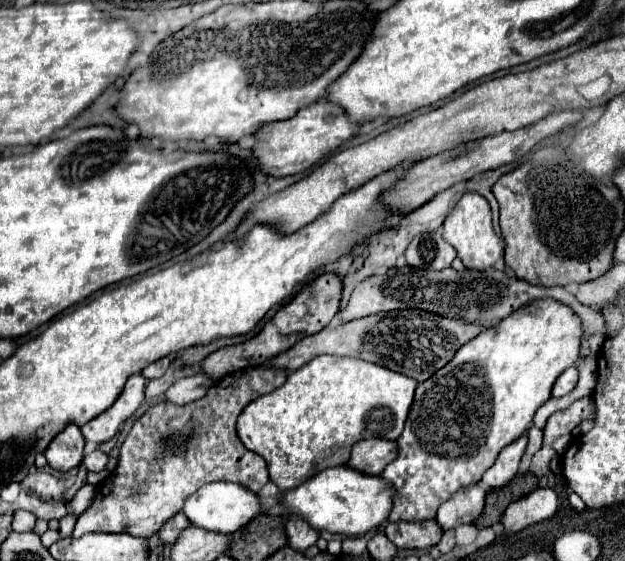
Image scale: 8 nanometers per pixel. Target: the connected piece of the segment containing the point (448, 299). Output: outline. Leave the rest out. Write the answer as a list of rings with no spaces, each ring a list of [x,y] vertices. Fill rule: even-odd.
[[[403,267],[403,269],[389,269],[385,275],[375,275],[365,279],[363,283],[359,283],[355,287],[355,291],[349,297],[347,307],[339,313],[339,323],[349,323],[355,319],[363,319],[367,315],[375,315],[375,313],[387,313],[387,311],[395,311],[395,309],[409,309],[409,307],[417,307],[417,309],[425,309],[425,311],[437,311],[443,315],[453,315],[457,319],[477,319],[479,323],[499,323],[505,317],[509,317],[513,311],[521,309],[525,303],[531,303],[533,299],[555,299],[559,303],[569,305],[577,315],[581,315],[581,323],[583,323],[583,337],[591,337],[591,335],[601,335],[607,337],[607,321],[599,311],[593,311],[581,303],[577,303],[577,299],[573,299],[573,295],[565,289],[565,287],[537,287],[537,285],[529,285],[527,281],[521,281],[513,275],[513,271],[453,271],[451,267],[447,267],[445,271],[425,271],[425,269],[415,269],[415,267]]]

